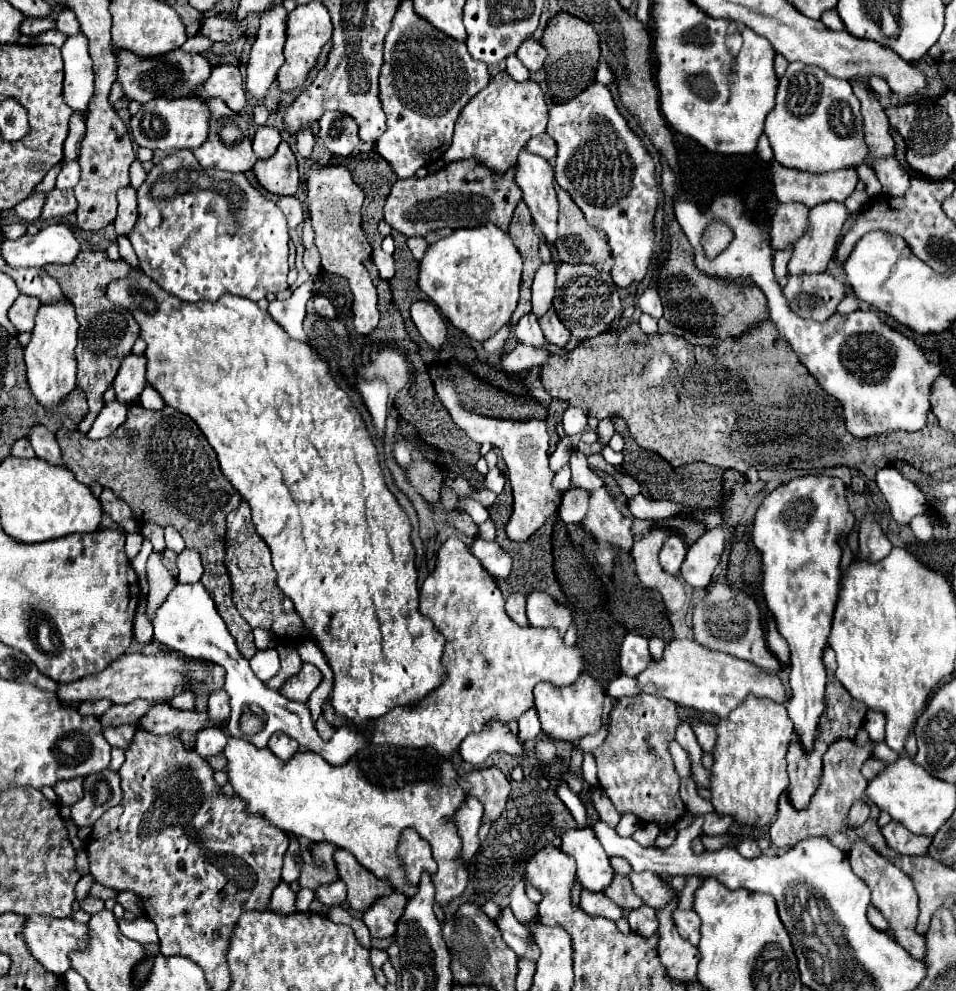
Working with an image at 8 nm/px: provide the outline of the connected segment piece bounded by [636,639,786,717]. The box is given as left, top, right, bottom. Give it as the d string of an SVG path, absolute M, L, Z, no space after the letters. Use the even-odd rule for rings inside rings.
M674 639L666 645L664 655L660 659L652 659L648 669L636 677L636 685L640 693L652 693L674 701L676 705L714 713L718 717L726 717L736 705L744 701L748 693L754 697L766 697L776 703L784 703L784 687L774 673L764 673L756 665L736 659L722 651L706 649L694 639Z

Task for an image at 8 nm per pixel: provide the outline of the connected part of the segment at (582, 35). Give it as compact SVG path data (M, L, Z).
M556 13L544 29L544 37L540 41L548 51L544 69L546 69L546 83L548 93L554 103L564 103L582 93L588 85L594 83L596 67L600 61L600 47L598 47L598 33L594 27L570 13Z

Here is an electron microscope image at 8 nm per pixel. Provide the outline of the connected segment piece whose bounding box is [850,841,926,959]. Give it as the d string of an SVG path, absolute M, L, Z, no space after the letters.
M858 841L852 847L852 851L850 851L850 865L852 865L852 871L870 887L870 891L872 891L872 905L886 917L888 927L892 929L894 941L900 947L904 947L914 959L924 957L924 951L926 951L924 935L918 935L914 931L916 919L918 919L918 895L914 891L914 885L912 885L910 877L904 875L888 859L884 859L878 853L874 853L874 849L870 849L870 845L864 843L864 841Z

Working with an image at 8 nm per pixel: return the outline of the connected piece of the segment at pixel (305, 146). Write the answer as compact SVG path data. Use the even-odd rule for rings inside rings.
M302 129L298 133L298 143L296 143L298 153L308 159L312 155L312 147L314 147L314 135L312 135L312 131L310 129Z

